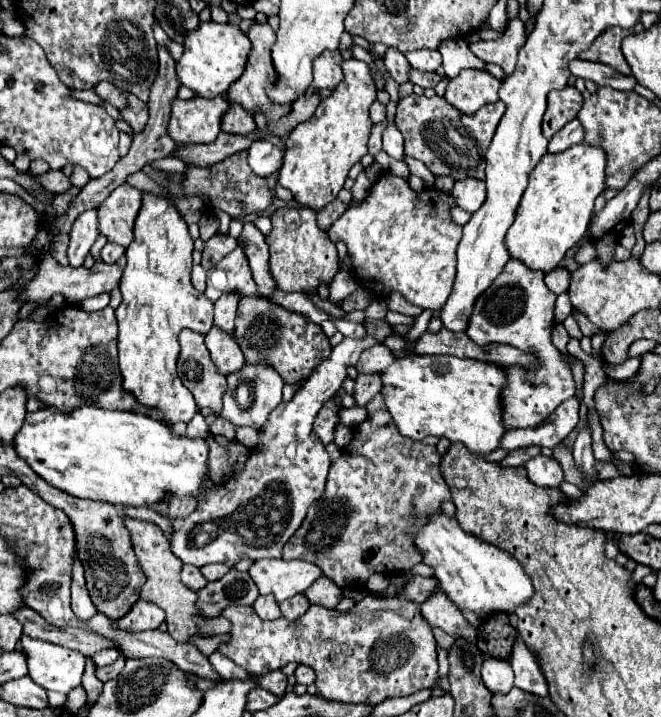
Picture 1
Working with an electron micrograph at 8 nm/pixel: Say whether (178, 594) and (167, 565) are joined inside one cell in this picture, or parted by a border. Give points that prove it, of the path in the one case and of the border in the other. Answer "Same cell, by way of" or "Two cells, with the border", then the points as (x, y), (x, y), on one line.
Same cell, by way of (170, 579)

